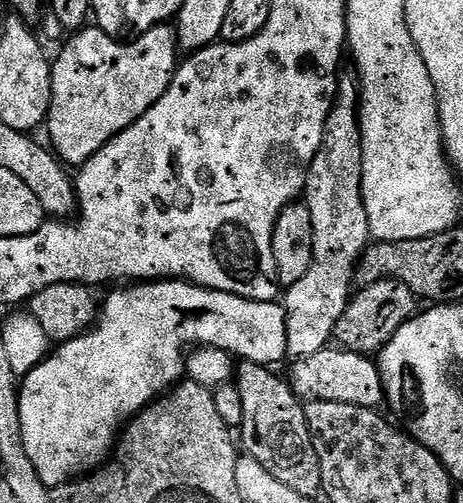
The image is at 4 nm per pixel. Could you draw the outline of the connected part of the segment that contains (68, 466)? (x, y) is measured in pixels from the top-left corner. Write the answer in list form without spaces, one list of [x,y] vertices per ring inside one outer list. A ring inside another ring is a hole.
[[[165,278],[151,282],[136,282],[131,286],[120,286],[117,292],[109,294],[98,308],[98,315],[91,328],[87,332],[75,336],[72,340],[63,341],[60,348],[51,353],[47,359],[37,366],[37,368],[23,377],[20,384],[20,413],[22,414],[22,438],[26,442],[26,454],[30,454],[30,462],[38,470],[42,482],[49,486],[59,486],[67,484],[77,478],[83,478],[96,471],[109,459],[122,429],[127,425],[133,416],[143,412],[153,400],[164,395],[173,386],[180,383],[186,372],[186,353],[197,346],[206,348],[220,348],[224,352],[239,358],[241,361],[249,360],[255,364],[265,366],[276,366],[280,359],[288,356],[286,346],[286,314],[283,307],[276,302],[258,302],[257,300],[247,300],[234,294],[226,294],[218,290],[203,288],[197,284],[190,284],[187,280],[179,278]]]

